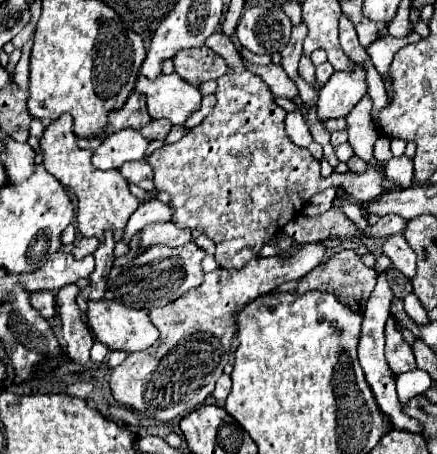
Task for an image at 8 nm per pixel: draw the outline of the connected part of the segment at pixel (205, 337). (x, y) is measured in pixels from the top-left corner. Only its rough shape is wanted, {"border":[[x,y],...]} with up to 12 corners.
{"border":[[323,242],[217,268],[151,308],[159,340],[111,372],[113,398],[169,422],[229,362],[233,312],[303,278]]}

